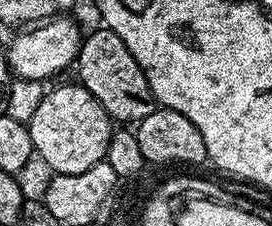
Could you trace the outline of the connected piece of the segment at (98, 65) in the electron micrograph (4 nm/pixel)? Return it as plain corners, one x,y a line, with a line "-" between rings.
99,26
96,32
89,31
82,37
77,67
79,66
78,83
83,85
97,102
111,116
112,121
123,126
135,126
139,121
149,118
156,110
155,95
149,90
149,82
133,54
129,54
129,46
121,42
121,38
112,28

